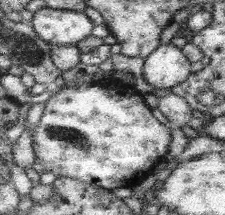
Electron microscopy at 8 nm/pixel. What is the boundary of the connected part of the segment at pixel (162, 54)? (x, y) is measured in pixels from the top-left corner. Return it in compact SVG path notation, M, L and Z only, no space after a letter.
M167 43L144 60L144 80L154 89L171 90L187 81L193 74L191 67L193 62L183 54L183 49Z

